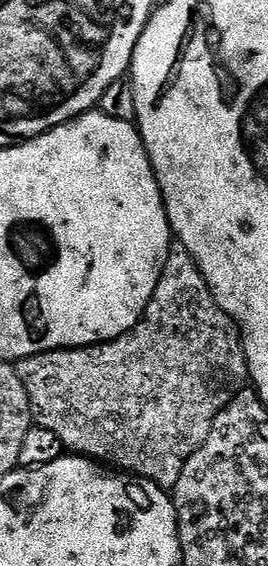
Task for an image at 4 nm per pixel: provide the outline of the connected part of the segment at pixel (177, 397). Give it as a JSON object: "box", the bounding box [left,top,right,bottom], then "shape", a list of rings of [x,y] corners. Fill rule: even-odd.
{"box":[16,246,249,490],"shape":[[[180,246],[169,249],[159,286],[141,320],[127,334],[87,348],[60,348],[16,361],[27,390],[33,424],[51,430],[70,453],[140,476],[172,490],[183,474],[185,460],[207,442],[213,420],[246,387],[249,363],[241,344],[241,329],[215,302],[195,258]]]}

